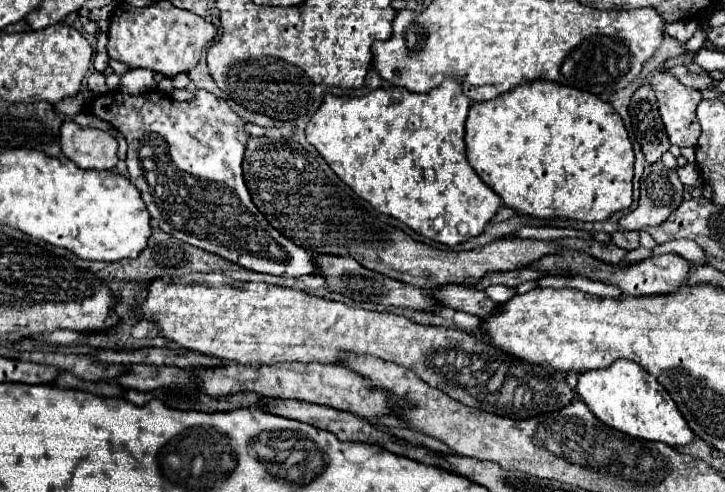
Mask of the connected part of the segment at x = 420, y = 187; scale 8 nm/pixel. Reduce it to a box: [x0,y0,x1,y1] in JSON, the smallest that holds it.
[306,80,502,246]

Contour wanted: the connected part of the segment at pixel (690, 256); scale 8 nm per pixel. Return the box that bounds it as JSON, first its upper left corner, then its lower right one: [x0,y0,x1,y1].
[654,240,706,266]

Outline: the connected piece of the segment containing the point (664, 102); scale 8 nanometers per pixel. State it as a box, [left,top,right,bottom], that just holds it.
[648,72,702,148]

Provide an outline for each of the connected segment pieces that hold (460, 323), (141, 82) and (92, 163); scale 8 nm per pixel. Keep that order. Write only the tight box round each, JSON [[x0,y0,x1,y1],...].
[[453,311,484,331],[118,68,154,94],[60,120,118,170]]

